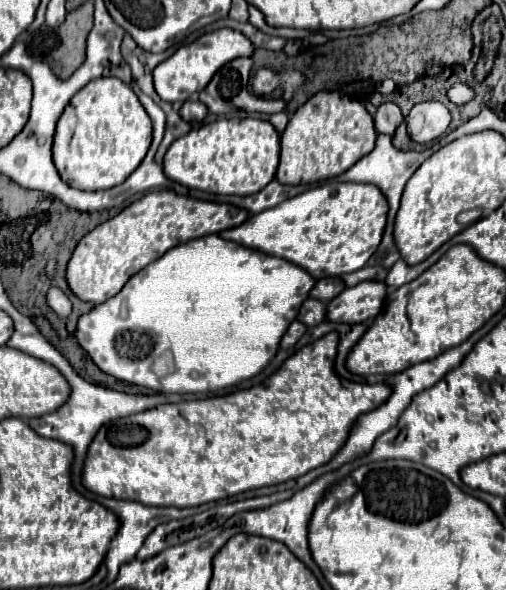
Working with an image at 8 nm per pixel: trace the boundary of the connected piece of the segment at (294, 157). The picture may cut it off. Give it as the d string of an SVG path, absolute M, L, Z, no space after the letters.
M320 91L312 95L286 125L276 179L284 185L306 185L340 175L370 153L374 143L374 121L360 101L338 91Z

